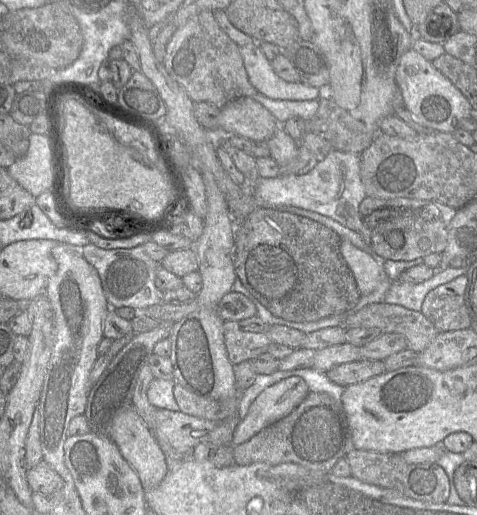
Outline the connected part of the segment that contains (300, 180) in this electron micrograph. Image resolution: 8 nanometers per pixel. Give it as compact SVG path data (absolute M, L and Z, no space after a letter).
M331 149L326 157L303 175L259 177L253 184L256 206L294 206L328 216L341 225L360 234L363 220L359 217L359 204L367 196L360 178L360 154Z

